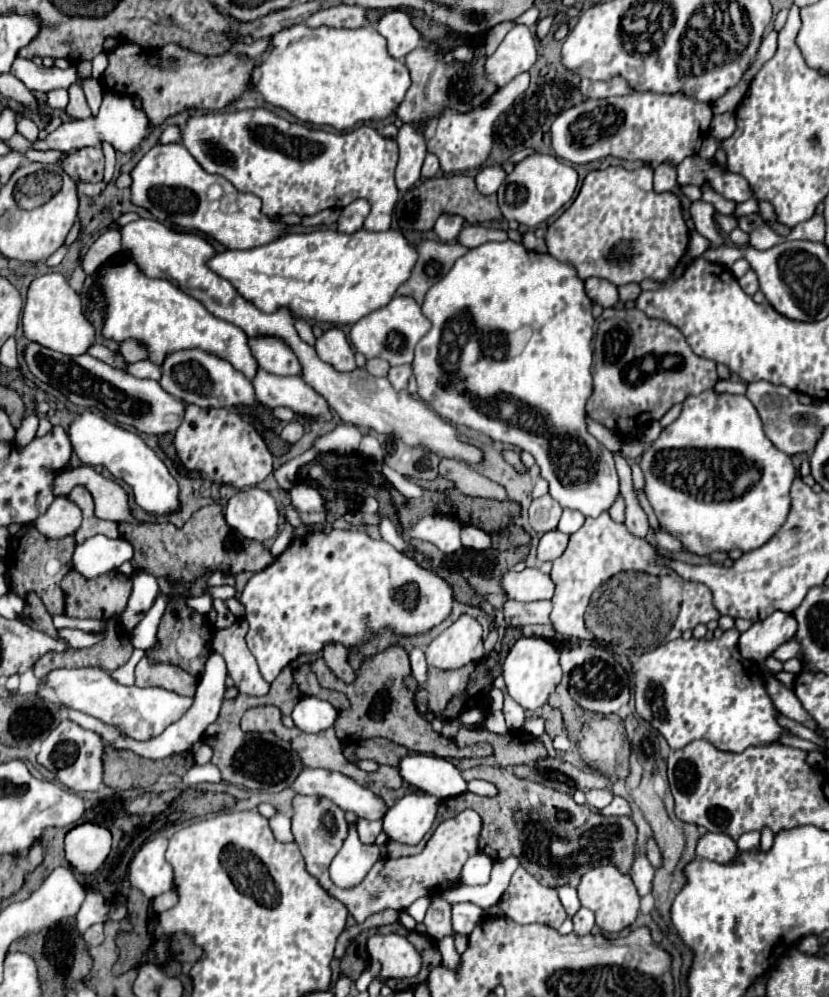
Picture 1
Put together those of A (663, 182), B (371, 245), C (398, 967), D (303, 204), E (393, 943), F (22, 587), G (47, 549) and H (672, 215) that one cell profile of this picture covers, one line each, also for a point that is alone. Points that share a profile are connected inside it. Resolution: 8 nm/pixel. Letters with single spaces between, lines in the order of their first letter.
A
B
C E
D
F G
H

